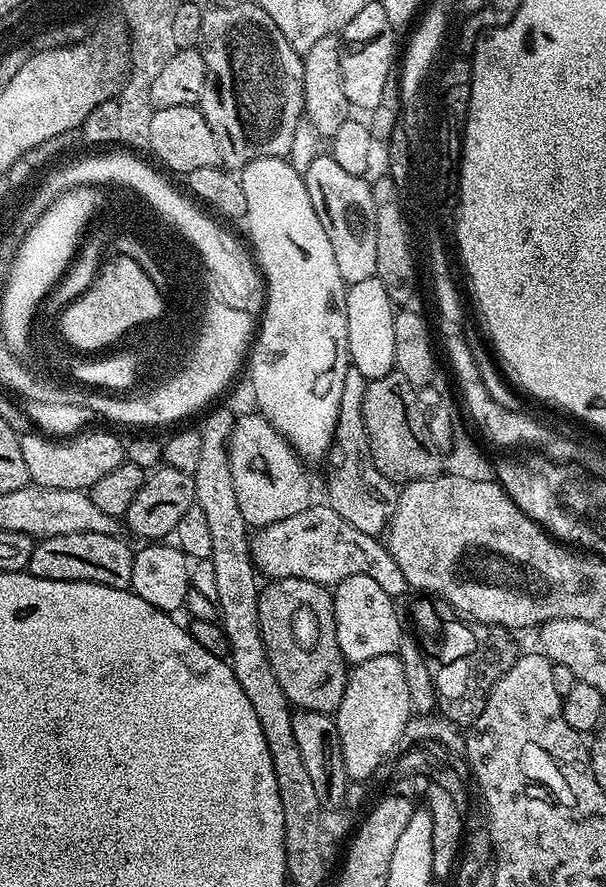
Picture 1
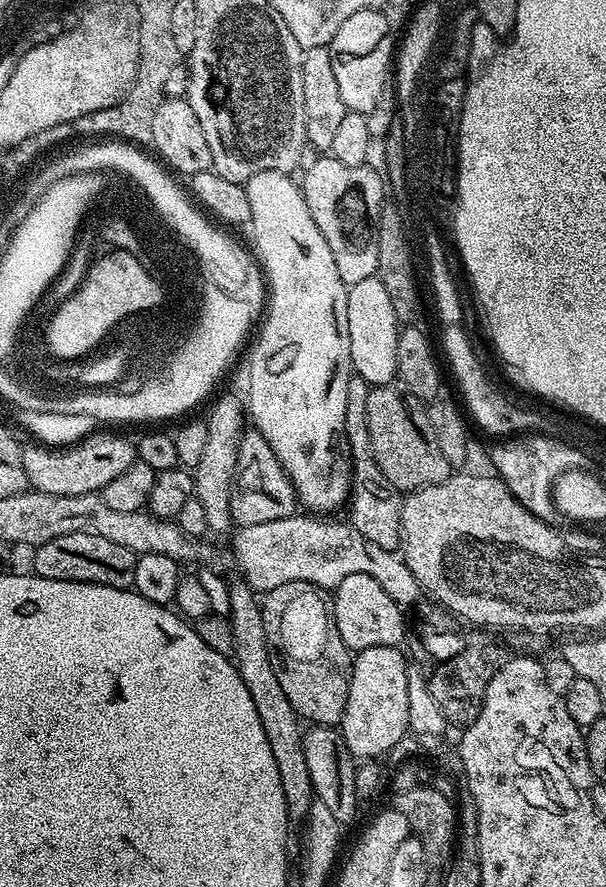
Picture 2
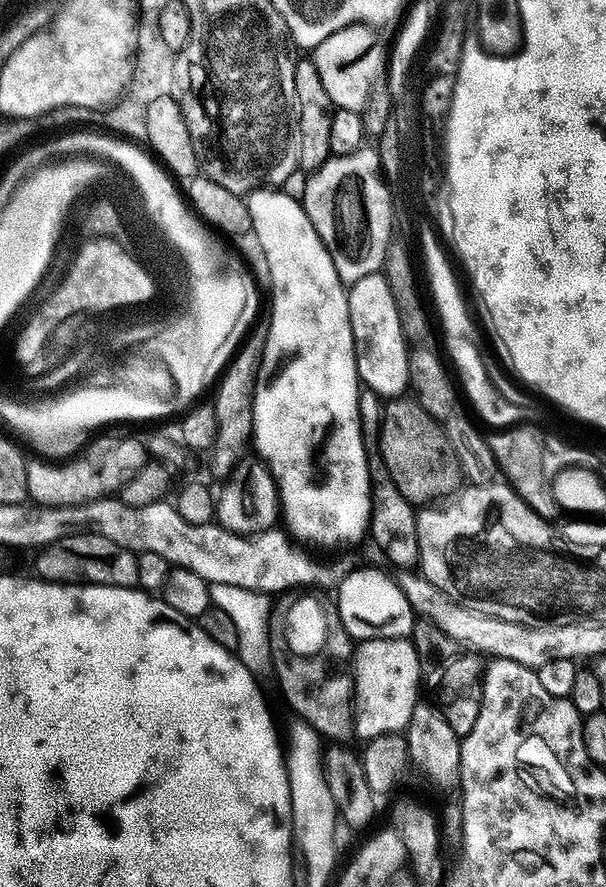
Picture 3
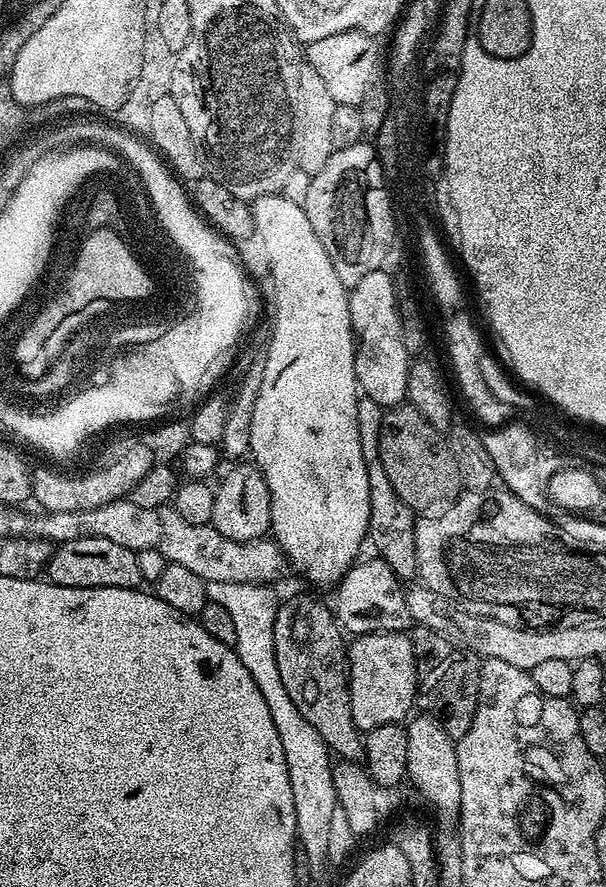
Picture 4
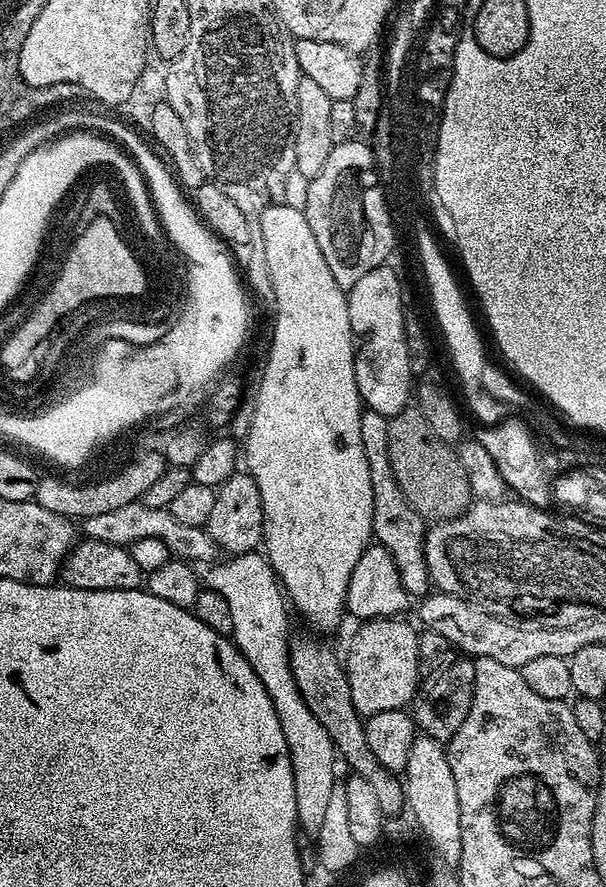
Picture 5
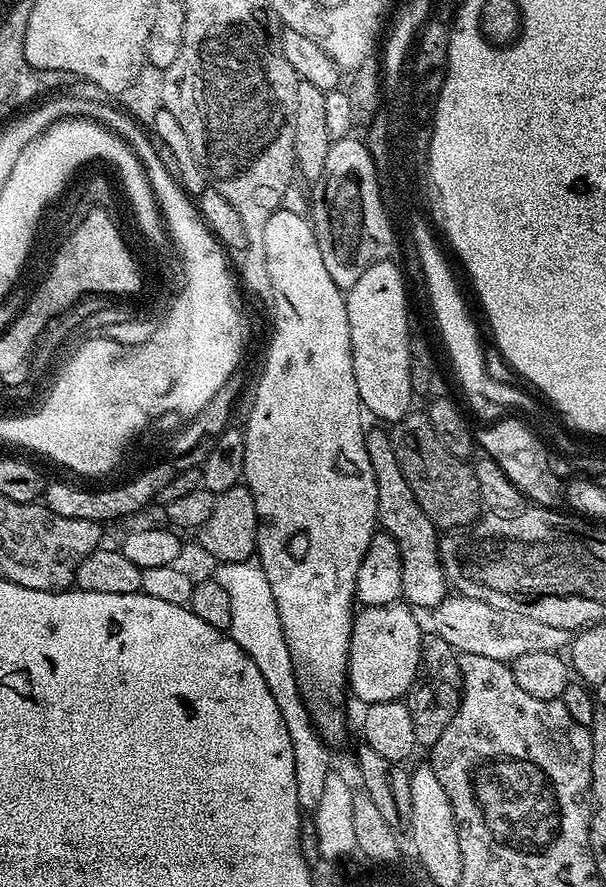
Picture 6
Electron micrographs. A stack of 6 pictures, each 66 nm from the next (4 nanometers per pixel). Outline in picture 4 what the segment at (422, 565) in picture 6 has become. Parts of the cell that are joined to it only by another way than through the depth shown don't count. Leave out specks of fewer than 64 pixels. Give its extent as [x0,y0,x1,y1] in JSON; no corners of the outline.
[356,398,416,582]

